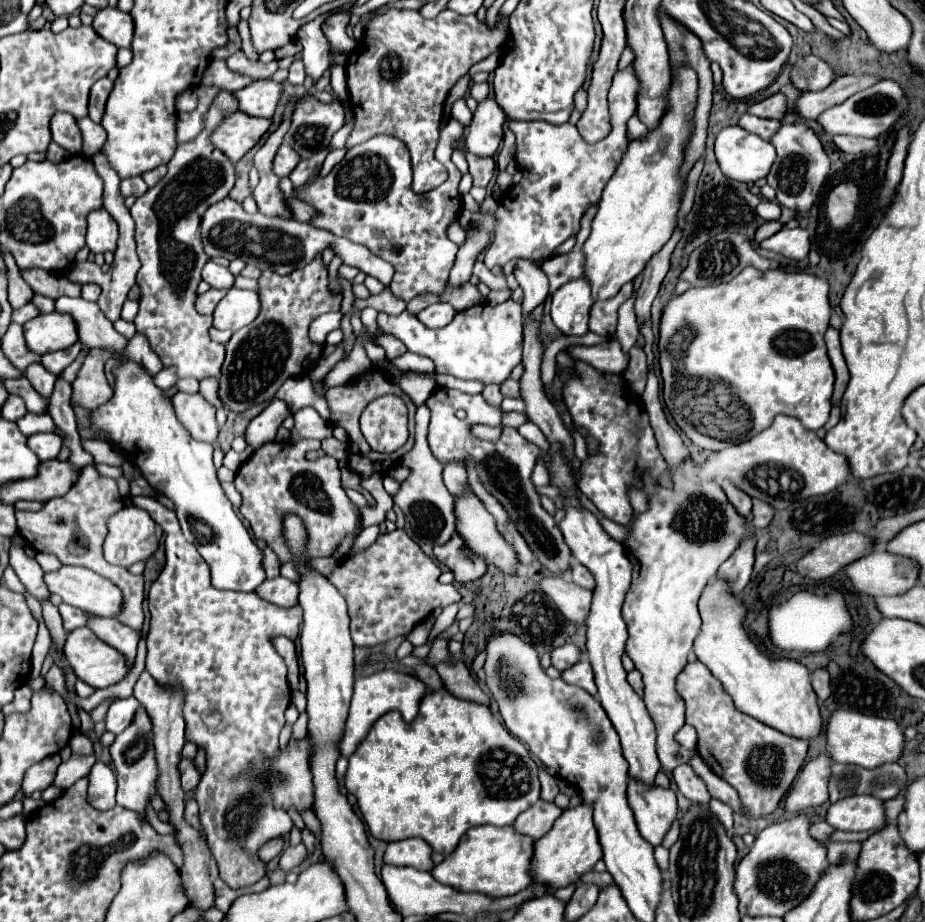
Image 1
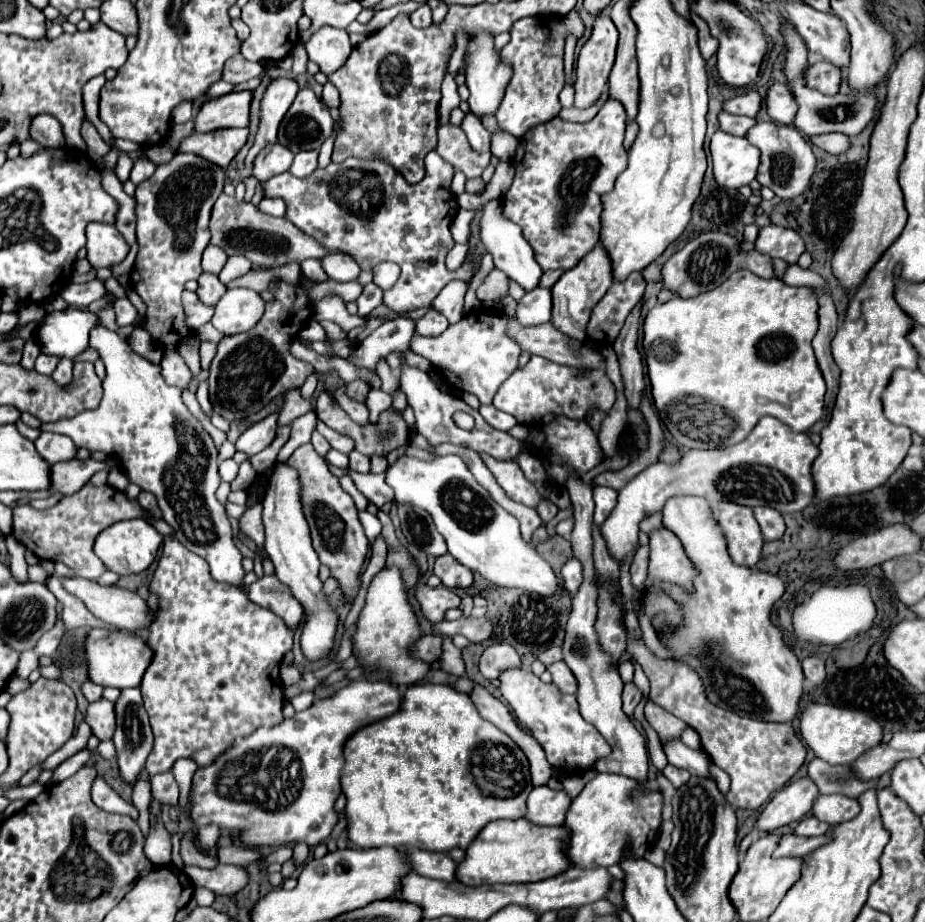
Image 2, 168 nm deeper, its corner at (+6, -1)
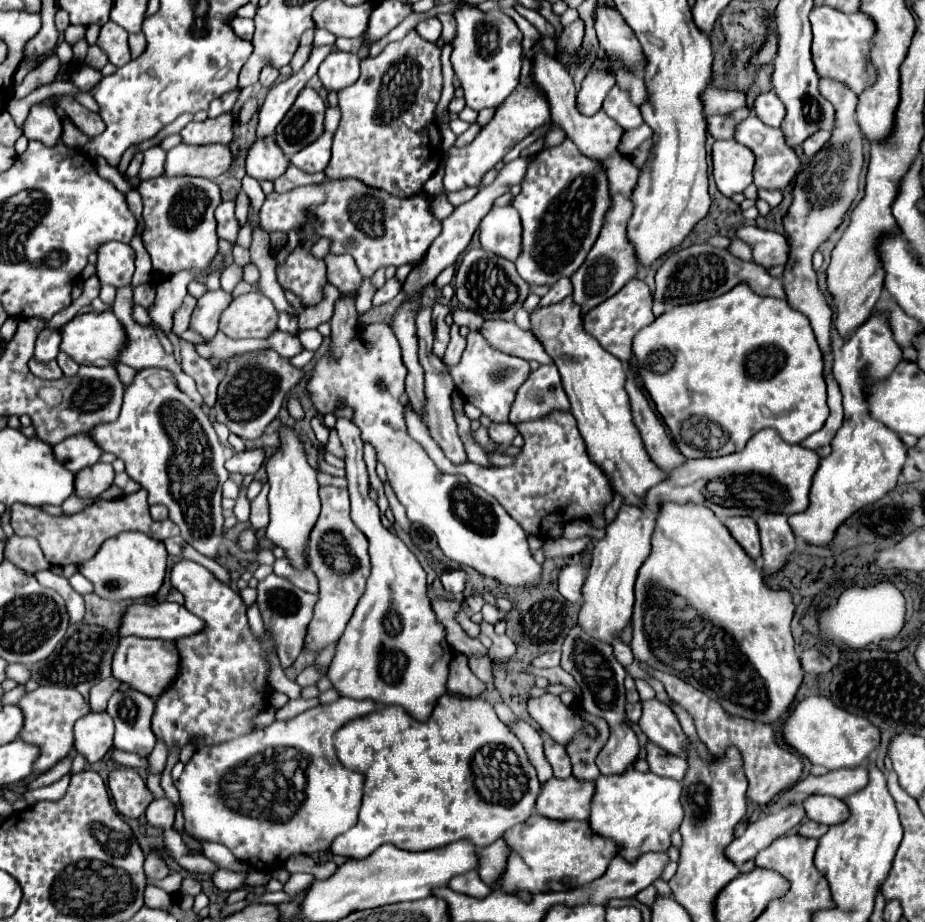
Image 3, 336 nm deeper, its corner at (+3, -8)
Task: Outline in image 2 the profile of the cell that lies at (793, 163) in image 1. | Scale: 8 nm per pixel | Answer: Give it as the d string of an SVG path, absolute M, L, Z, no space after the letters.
M773 121L757 123L753 129L749 129L747 139L761 151L761 165L757 173L757 181L761 185L769 187L779 199L795 199L807 189L815 173L817 159L811 145L797 129L793 129L793 125L777 125Z

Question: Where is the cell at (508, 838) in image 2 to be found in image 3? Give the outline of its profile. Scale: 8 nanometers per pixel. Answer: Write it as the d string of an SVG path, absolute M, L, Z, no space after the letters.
M532 814L524 824L512 826L504 838L512 850L506 872L500 880L504 892L520 888L538 894L588 886L608 870L608 864L620 850L614 840L596 836L588 820L548 820L540 814Z

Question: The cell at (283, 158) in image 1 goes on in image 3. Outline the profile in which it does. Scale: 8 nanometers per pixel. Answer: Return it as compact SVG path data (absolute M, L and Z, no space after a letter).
M274 136L256 138L248 148L246 156L246 172L256 180L276 180L290 166L284 152L276 144Z

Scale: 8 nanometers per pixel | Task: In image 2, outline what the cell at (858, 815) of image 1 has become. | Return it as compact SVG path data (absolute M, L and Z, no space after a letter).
M819 795L813 805L813 815L831 827L855 819L859 813L859 801L845 795Z

